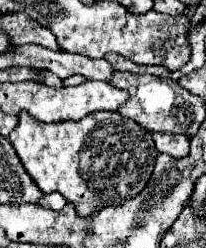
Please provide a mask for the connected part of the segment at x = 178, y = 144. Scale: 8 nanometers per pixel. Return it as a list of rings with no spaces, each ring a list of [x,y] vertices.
[[[152,133],[156,149],[160,153],[172,155],[172,157],[184,157],[190,149],[186,135],[168,135],[168,133]]]

